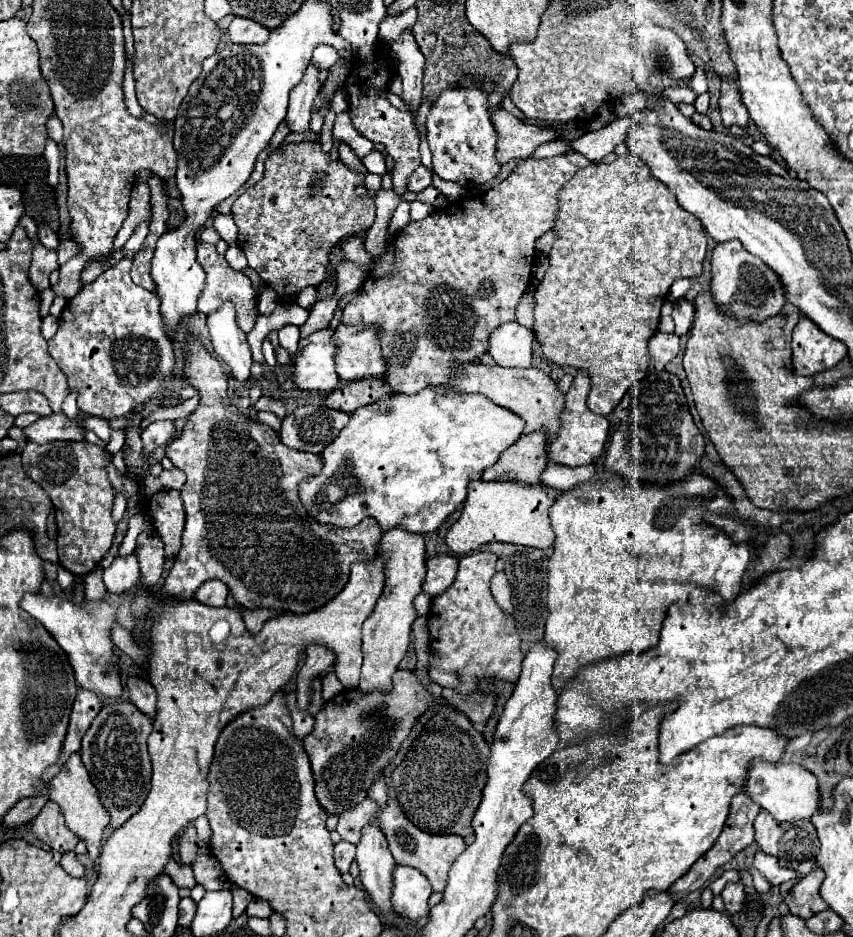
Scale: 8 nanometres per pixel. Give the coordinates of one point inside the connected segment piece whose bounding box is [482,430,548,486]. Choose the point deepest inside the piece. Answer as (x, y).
(524, 462)

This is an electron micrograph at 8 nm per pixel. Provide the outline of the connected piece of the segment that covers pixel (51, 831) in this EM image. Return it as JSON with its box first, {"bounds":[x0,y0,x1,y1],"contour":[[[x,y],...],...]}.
{"bounds":[30,800,80,852],"contour":[[[52,800],[46,802],[44,810],[32,820],[30,830],[38,840],[42,840],[44,844],[48,844],[50,848],[54,848],[58,852],[74,850],[76,844],[80,842],[80,838],[76,834],[72,834],[72,830],[68,830],[60,808]]]}

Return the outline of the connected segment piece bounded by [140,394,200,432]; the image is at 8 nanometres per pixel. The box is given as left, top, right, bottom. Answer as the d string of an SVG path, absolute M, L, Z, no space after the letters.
M195 395L194 397L184 401L180 405L175 405L171 407L160 407L157 406L155 411L153 411L148 417L144 418L141 423L142 432L149 424L156 420L177 420L179 418L186 417L189 415L199 404L200 397Z

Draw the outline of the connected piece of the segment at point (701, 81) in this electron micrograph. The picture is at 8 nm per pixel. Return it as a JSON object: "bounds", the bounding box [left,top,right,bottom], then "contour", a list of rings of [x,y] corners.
{"bounds":[674,66,708,92],"contour":[[[696,66],[696,72],[692,78],[688,80],[678,80],[674,82],[674,86],[684,86],[684,88],[690,88],[694,92],[708,92],[708,86],[706,86],[706,72],[702,70],[702,66]]]}

